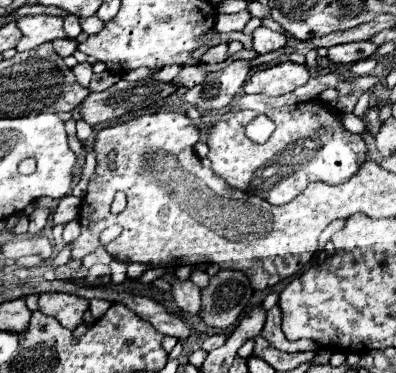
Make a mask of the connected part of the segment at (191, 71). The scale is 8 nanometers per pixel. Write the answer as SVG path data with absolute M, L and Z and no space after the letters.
M192 64L192 66L184 66L180 70L180 74L174 78L174 82L178 82L184 88L192 88L192 86L200 84L206 76L208 76L208 72L202 70L200 64Z

